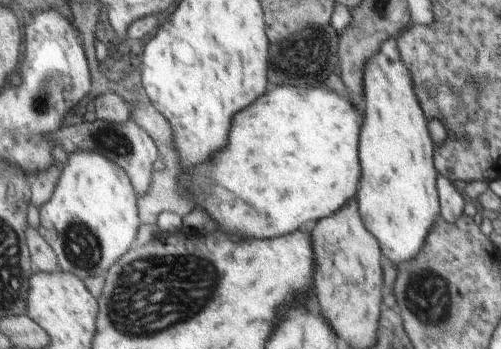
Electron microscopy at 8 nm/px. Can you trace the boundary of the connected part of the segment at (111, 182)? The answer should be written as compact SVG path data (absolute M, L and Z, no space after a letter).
M75 150L62 166L61 178L57 182L53 198L40 208L39 232L57 253L59 268L75 274L85 282L87 278L106 275L111 264L115 265L133 248L141 228L137 202L139 194L123 166L119 166L99 150Z

